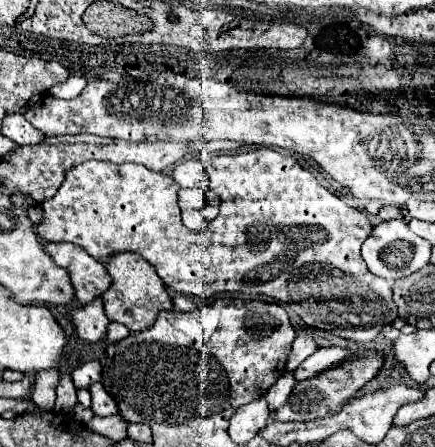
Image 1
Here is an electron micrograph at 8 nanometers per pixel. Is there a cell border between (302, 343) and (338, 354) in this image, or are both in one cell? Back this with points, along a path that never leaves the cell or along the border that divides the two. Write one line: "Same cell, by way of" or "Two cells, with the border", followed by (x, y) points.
Two cells, with the border (292, 372), (293, 370), (296, 370), (307, 358), (309, 358), (309, 356), (312, 356), (315, 352), (317, 352), (319, 348)

